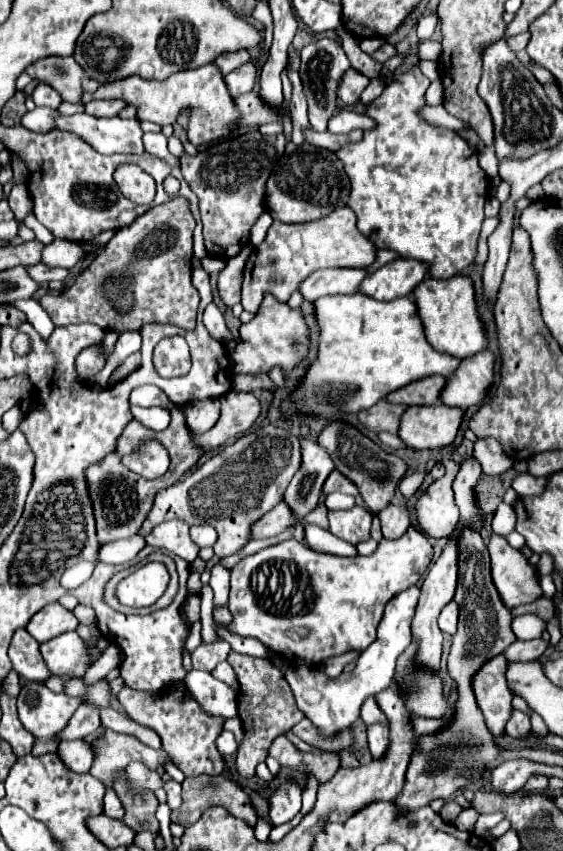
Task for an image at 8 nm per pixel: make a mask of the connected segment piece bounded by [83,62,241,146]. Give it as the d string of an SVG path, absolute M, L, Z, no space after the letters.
M213 62L207 64L207 66L195 68L195 70L185 70L185 72L173 74L171 78L167 78L163 82L151 82L151 80L143 80L143 78L127 78L123 82L111 82L111 86L101 86L95 94L83 94L83 102L89 102L89 98L123 98L129 104L139 108L139 116L137 116L139 120L151 120L159 126L173 124L181 112L189 112L189 140L195 146L219 142L221 138L229 136L231 132L235 132L239 128L237 124L239 124L239 118L241 118L241 112L239 112L235 100L231 98L231 94L227 90L223 74Z

